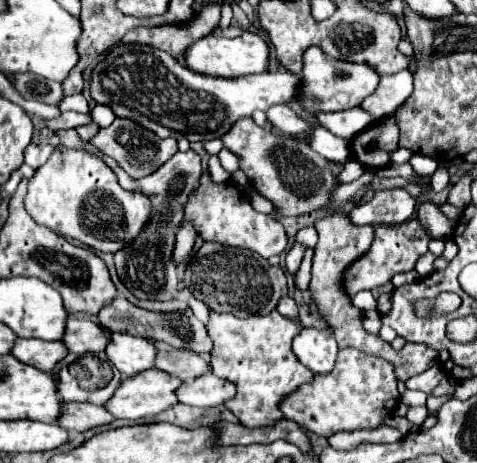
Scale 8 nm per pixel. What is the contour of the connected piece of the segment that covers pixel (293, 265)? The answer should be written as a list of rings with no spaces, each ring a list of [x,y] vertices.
[[[293,244],[293,248],[287,252],[285,268],[289,270],[289,274],[293,274],[293,276],[295,276],[295,272],[297,272],[297,270],[299,270],[299,266],[301,266],[303,254],[305,254],[305,246],[301,246],[301,244]]]

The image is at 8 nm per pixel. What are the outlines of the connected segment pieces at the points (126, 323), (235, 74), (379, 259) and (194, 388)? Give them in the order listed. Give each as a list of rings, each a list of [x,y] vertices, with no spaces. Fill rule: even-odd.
[[[117,296],[113,302],[109,302],[109,306],[105,306],[105,310],[101,310],[101,314],[97,314],[97,318],[103,326],[109,326],[109,330],[113,330],[113,332],[127,332],[133,336],[143,336],[147,340],[161,340],[161,342],[171,344],[173,348],[193,350],[197,354],[211,352],[211,338],[209,338],[203,322],[197,320],[193,310],[189,310],[189,308],[177,310],[177,312],[151,312],[151,310],[133,306],[123,296]]]
[[[215,28],[209,36],[197,40],[185,52],[187,66],[199,74],[217,76],[217,78],[239,78],[247,74],[261,74],[269,68],[269,46],[267,42],[253,32],[239,30],[239,28]]]
[[[417,218],[403,222],[401,225],[376,225],[374,231],[377,238],[369,254],[365,254],[365,258],[361,258],[361,262],[357,262],[353,270],[349,270],[349,294],[357,294],[359,290],[373,290],[381,284],[391,282],[395,274],[413,269],[416,261],[428,251],[428,245],[432,239]]]
[[[205,374],[205,378],[195,378],[193,382],[185,382],[185,386],[177,390],[177,398],[181,404],[199,406],[199,408],[221,406],[233,396],[235,396],[235,384],[221,380],[213,374]]]

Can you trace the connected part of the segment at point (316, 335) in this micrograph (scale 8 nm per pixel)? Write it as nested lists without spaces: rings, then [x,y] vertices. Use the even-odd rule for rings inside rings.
[[[303,328],[297,340],[293,340],[293,352],[313,374],[329,374],[335,366],[337,342],[329,328]]]

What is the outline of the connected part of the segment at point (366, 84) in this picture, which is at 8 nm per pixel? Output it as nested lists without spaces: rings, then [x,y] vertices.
[[[311,46],[305,52],[305,66],[303,66],[303,90],[299,106],[307,110],[309,114],[315,114],[317,110],[325,112],[337,112],[337,110],[349,110],[355,108],[367,98],[369,94],[375,92],[379,86],[379,74],[369,66],[369,64],[353,64],[353,62],[343,62],[343,60],[333,60],[325,52],[321,52],[317,46]]]

